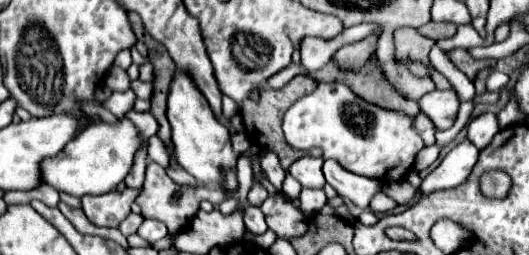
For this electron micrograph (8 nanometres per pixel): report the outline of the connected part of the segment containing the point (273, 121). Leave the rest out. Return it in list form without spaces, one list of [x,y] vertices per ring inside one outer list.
[[[298,75],[294,77],[288,85],[284,85],[282,89],[278,91],[262,91],[262,97],[260,97],[260,103],[254,103],[252,99],[246,99],[242,105],[240,105],[240,113],[242,113],[242,121],[244,121],[244,131],[246,131],[246,137],[258,145],[258,147],[266,147],[266,149],[272,149],[278,159],[280,159],[280,165],[284,171],[288,171],[288,167],[304,157],[304,155],[312,155],[312,157],[322,157],[322,151],[320,149],[310,149],[310,151],[296,151],[292,149],[286,141],[284,141],[284,133],[282,133],[282,117],[284,113],[304,95],[312,93],[314,89],[318,87],[318,81],[312,79],[312,77],[306,77],[306,75]]]

